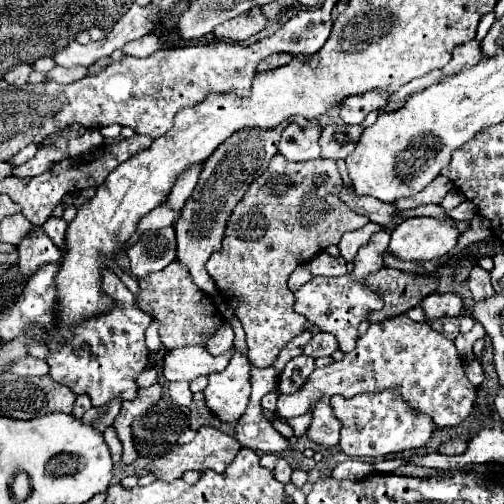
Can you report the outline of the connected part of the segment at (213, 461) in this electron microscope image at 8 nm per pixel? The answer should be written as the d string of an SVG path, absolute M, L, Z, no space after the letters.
M204 426L204 428L198 430L198 434L196 434L196 438L192 442L182 444L182 446L176 446L166 456L150 462L148 464L148 470L150 472L156 472L158 474L158 480L172 482L172 480L180 478L186 470L208 470L208 468L212 468L216 472L224 472L224 468L236 458L236 454L238 454L238 442L232 436L220 432L220 430L212 428L212 426Z

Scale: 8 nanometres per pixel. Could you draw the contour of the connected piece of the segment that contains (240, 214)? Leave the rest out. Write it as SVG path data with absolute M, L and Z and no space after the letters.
M276 154L268 170L252 182L234 208L222 250L206 262L208 274L242 322L248 360L256 368L272 366L278 352L306 328L308 320L294 312L294 292L288 288L288 276L330 244L338 244L346 232L368 224L366 216L356 214L338 196L342 186L334 160L286 162L282 154Z

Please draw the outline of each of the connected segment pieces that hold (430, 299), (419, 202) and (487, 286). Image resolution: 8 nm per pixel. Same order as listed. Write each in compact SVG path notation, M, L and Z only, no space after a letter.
M430 294L422 300L422 310L428 322L444 316L460 316L462 312L462 298L458 294Z
M436 176L428 186L426 190L422 190L420 194L412 196L412 198L400 198L396 200L394 204L400 208L400 210L408 210L408 208L418 208L418 206L424 206L424 204L440 204L442 198L446 196L446 192L452 188L450 180L446 180L446 176Z
M478 264L472 268L470 272L470 280L468 280L468 288L472 292L474 302L482 302L486 298L492 298L492 284L490 284L490 272L480 268Z

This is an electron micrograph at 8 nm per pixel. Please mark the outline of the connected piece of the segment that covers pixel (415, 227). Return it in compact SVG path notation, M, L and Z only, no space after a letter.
M416 216L396 226L388 252L400 260L430 262L452 250L458 236L460 232L452 226L452 222Z

